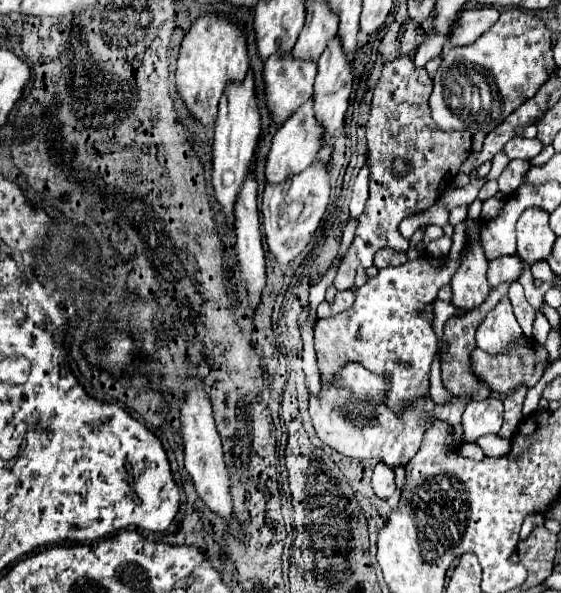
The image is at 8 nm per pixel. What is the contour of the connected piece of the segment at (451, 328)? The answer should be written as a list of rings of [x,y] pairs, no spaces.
[[[499,284],[499,288],[491,288],[487,294],[487,300],[479,308],[473,308],[469,312],[465,312],[463,316],[451,316],[445,322],[445,336],[443,336],[443,344],[441,344],[441,372],[443,372],[443,386],[451,394],[471,394],[473,400],[485,400],[491,396],[491,388],[487,388],[487,384],[483,384],[471,368],[471,352],[477,348],[477,344],[475,344],[477,326],[483,322],[487,312],[493,310],[495,304],[503,296],[507,296],[509,286],[511,284]]]

